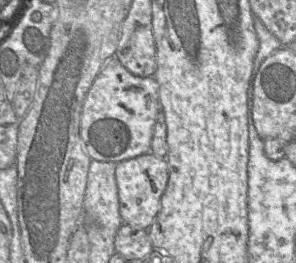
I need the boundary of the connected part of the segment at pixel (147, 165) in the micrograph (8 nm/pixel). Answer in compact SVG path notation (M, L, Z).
M152 152L116 164L115 179L119 198L119 213L124 224L135 229L149 229L160 210L161 197L166 189L168 176L166 158L160 158Z

